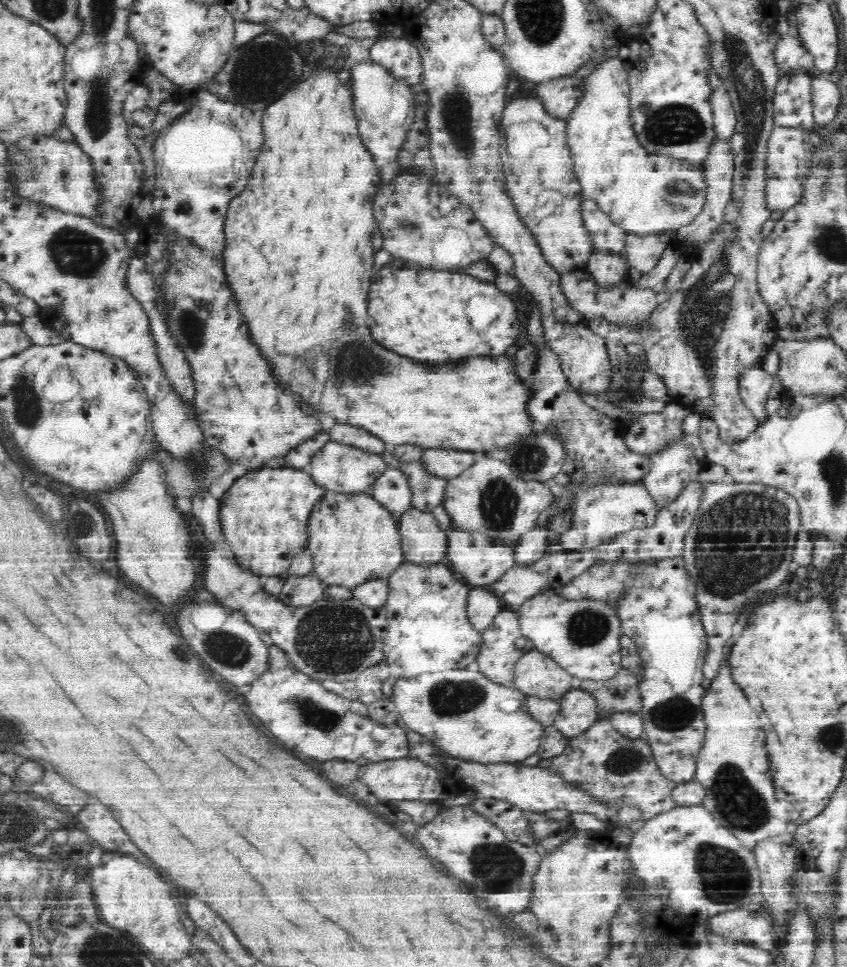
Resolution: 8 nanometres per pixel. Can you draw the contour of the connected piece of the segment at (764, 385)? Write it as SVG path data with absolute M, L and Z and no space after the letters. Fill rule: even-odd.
M754 367L747 370L740 379L740 397L752 414L758 419L760 425L770 420L767 414L766 404L768 394L772 390L776 376L766 372L762 367Z

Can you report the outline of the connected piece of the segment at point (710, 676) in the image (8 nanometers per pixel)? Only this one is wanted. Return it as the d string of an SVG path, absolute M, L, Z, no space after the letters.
M730 480L708 483L705 486L701 510L694 526L688 531L682 557L688 577L696 585L696 604L708 638L709 651L703 668L706 680L715 681L719 672L724 669L726 660L722 650L724 644L728 644L734 636L732 626L739 617L740 606L750 598L756 598L770 588L776 588L788 576L790 564L794 562L793 552L800 530L801 516L797 500L782 488L760 483L734 483Z

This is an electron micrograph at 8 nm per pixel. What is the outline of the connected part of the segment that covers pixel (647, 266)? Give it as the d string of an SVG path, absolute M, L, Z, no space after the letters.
M629 233L625 240L624 254L629 267L640 273L648 273L660 260L667 242L656 235L633 235Z

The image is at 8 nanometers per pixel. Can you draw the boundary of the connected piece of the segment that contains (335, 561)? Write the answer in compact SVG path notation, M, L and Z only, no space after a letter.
M326 491L326 496L320 498L320 502L314 506L310 520L308 520L308 550L314 560L314 575L326 582L344 584L350 589L358 585L358 582L366 581L372 572L378 572L378 578L390 576L405 560L403 553L403 539L399 533L399 524L396 515L384 508L372 494L367 492L340 493Z

